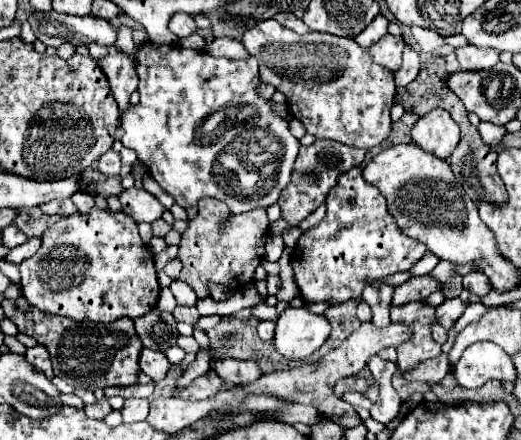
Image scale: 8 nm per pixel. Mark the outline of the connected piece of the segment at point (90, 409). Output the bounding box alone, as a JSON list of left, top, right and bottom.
[84,399,112,419]

